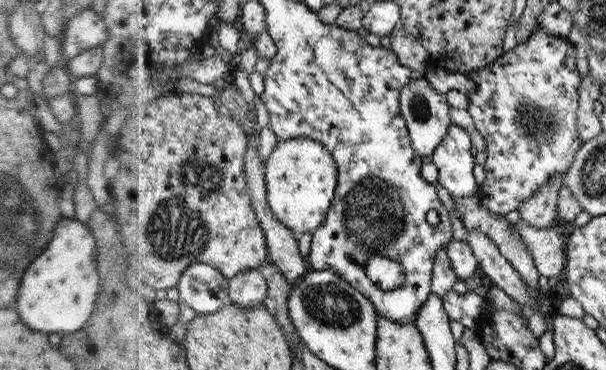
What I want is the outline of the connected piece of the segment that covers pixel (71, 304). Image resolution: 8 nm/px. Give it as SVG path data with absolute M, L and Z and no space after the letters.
M64 217L55 228L54 238L40 254L30 263L20 281L18 313L22 321L30 329L44 333L79 331L96 309L100 276L93 234L86 223Z

